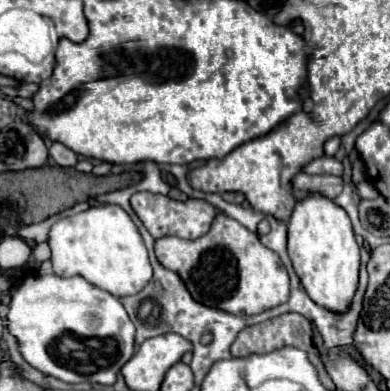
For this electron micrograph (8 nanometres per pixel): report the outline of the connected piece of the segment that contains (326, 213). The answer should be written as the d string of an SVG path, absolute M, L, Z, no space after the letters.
M310 192L304 198L296 200L286 226L288 256L308 296L324 308L336 312L346 310L356 292L360 268L360 248L356 244L348 214L324 194Z

